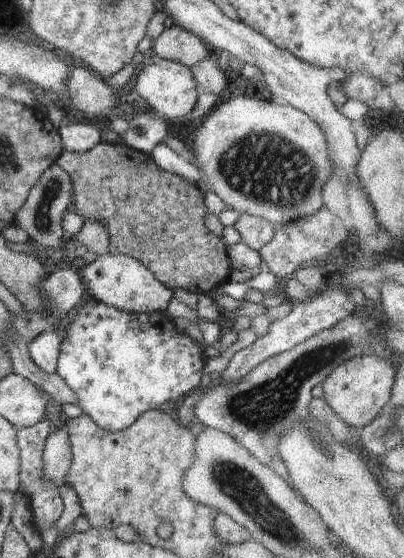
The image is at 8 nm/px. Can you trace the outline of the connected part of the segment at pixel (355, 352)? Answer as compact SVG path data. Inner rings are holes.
M351 315L337 323L333 328L318 332L315 336L308 338L292 349L271 355L239 380L222 385L213 383L210 389L207 389L195 403L194 415L196 420L205 427L213 427L218 431L226 432L260 463L271 466L272 458L280 457L278 453L280 436L286 435L289 429L296 427L310 416L309 403L313 397L312 390L315 385L323 383L340 364L372 352L368 334L366 322L363 323L359 318Z

